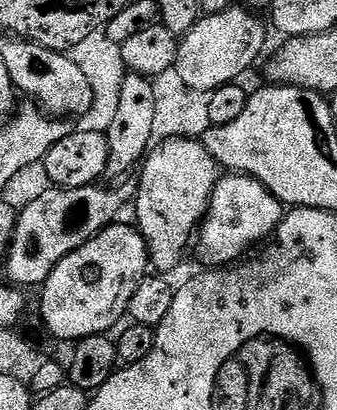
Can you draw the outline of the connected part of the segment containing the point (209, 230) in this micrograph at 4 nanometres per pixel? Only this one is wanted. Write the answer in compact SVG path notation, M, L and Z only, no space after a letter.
M244 175L222 176L213 189L211 208L206 213L204 221L199 226L199 232L196 234L195 253L197 249L197 257L202 261L202 266L205 267L228 267L240 262L254 246L272 237L282 216L283 206L281 202L275 199L275 195L271 195L271 191L267 191L267 187L263 187L263 183Z

